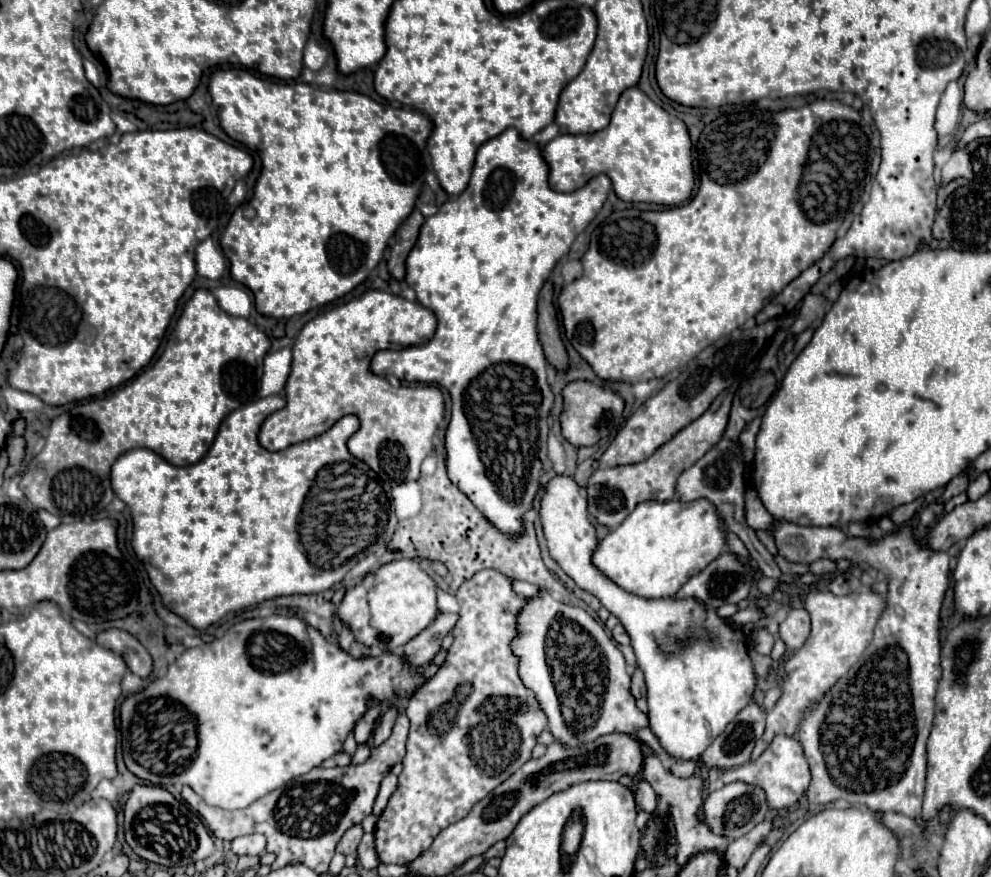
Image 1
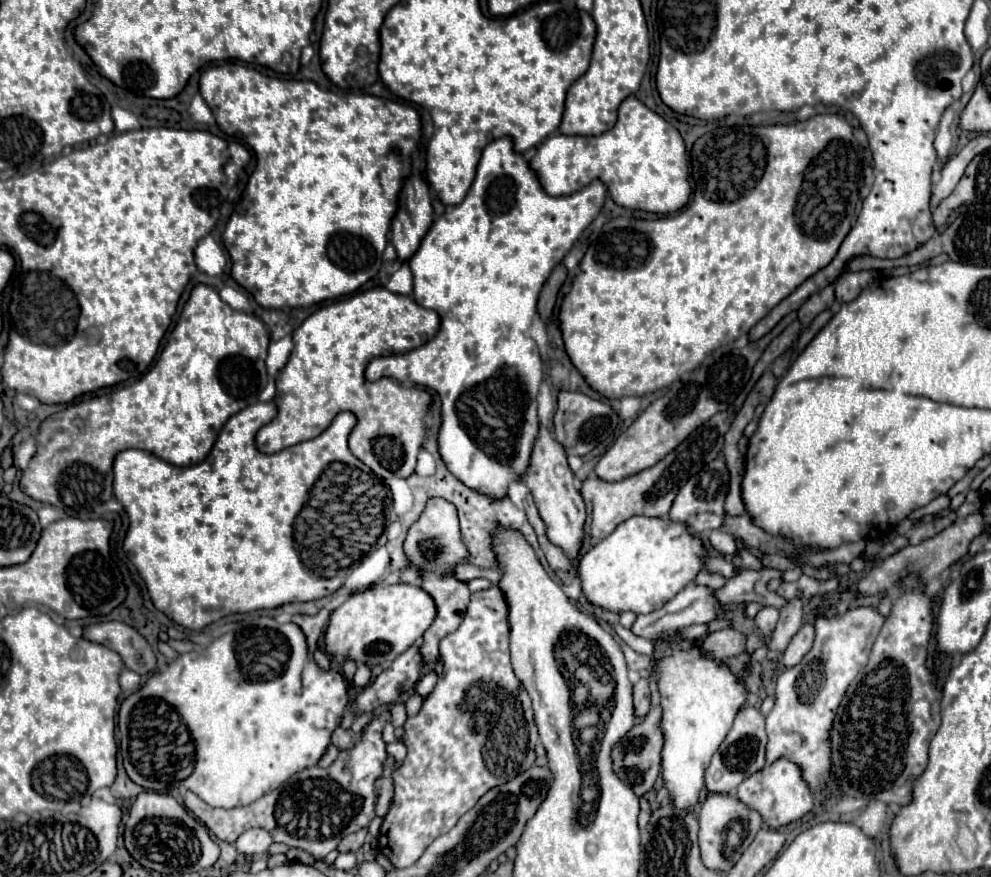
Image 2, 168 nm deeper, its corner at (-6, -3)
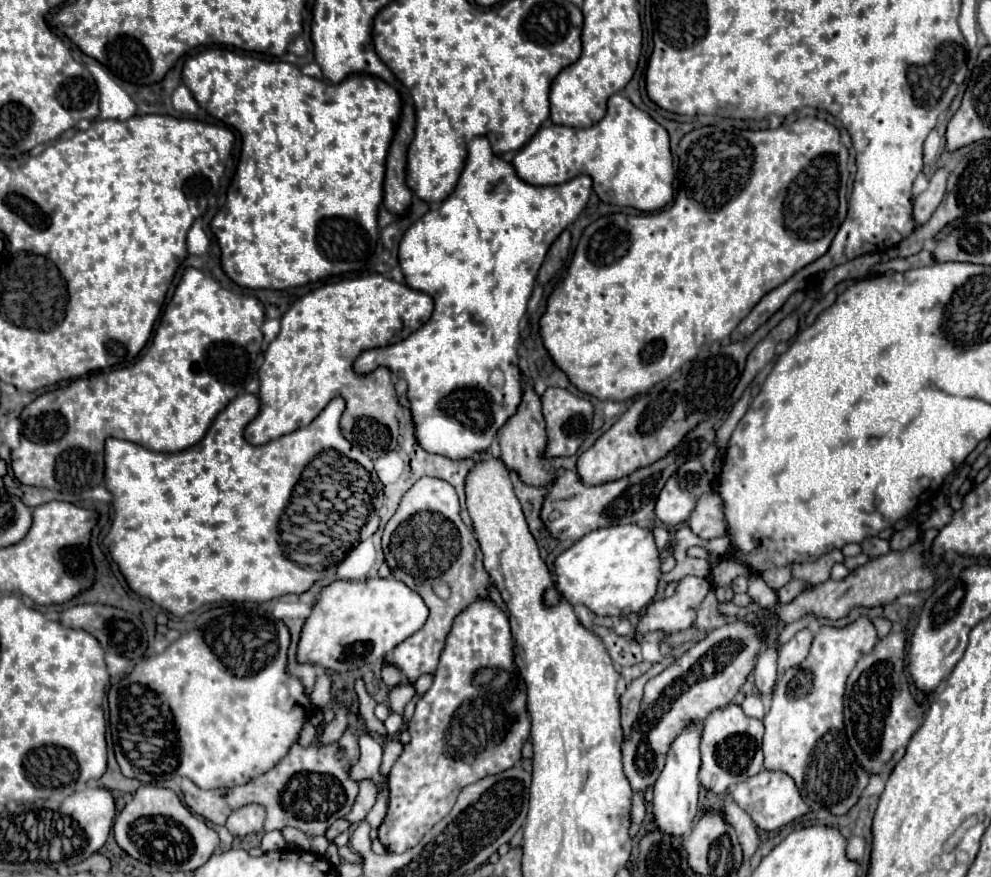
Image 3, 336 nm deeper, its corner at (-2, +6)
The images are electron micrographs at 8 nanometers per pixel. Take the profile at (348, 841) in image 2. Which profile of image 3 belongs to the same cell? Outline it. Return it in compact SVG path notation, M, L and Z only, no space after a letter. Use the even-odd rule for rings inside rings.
M338 819L338 821L334 821L330 827L328 827L328 831L326 831L326 839L330 841L330 847L328 847L328 857L330 855L334 855L336 857L336 853L334 853L334 837L338 835L338 833L342 833L342 831L346 831L350 827L350 821L346 821L346 819Z

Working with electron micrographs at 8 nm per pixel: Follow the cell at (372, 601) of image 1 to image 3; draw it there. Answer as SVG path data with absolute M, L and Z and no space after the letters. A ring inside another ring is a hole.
M392 577L334 581L320 591L312 613L304 621L298 643L298 663L320 665L336 673L356 671L384 659L388 651L414 635L426 623L426 617L428 607L422 597Z

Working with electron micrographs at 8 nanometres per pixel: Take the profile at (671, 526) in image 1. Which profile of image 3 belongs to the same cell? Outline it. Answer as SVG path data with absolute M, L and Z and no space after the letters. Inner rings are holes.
M616 525L616 527L604 527L596 529L592 533L586 533L582 539L578 539L570 549L560 553L554 561L554 573L556 581L552 587L544 591L544 605L552 607L558 605L560 599L568 601L570 605L586 605L592 613L600 617L628 617L632 613L640 613L648 607L648 603L654 599L658 581L660 581L660 557L658 549L654 545L654 537L650 529L642 529L638 525Z

